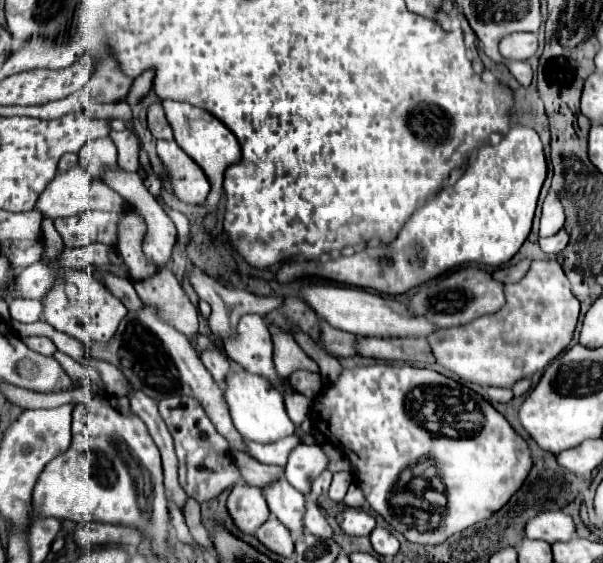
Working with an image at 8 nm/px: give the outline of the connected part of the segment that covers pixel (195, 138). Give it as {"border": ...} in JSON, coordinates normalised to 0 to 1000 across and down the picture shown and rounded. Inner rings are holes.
{"border":[[[270,178],[267,185],[270,185],[274,202],[277,202],[277,213],[280,213],[284,227],[287,227],[287,238],[290,238],[294,256],[297,256],[323,288],[330,288],[330,295],[337,298],[337,306],[343,309],[343,316],[347,316],[347,323],[350,323],[350,330],[353,330],[353,337],[350,337],[353,348],[347,348],[343,359],[333,364],[303,361],[303,357],[297,355],[290,346],[274,341],[270,332],[267,334],[267,352],[270,352],[270,359],[274,359],[280,369],[287,369],[287,373],[297,377],[307,377],[313,387],[340,387],[340,380],[347,380],[347,377],[360,366],[360,359],[363,359],[373,298],[383,295],[383,291],[390,291],[393,284],[400,284],[400,259],[396,259],[390,238],[383,238],[383,231],[380,231],[367,213],[360,213],[353,202],[340,199],[337,192],[327,192],[327,188],[313,185],[313,181],[297,181],[297,178]]]}

